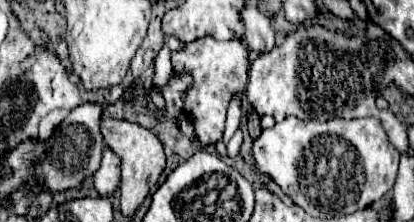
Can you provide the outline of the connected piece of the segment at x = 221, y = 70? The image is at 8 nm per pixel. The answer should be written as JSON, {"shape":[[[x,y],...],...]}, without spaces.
{"shape":[[[200,37],[198,41],[190,41],[184,49],[172,53],[172,67],[178,75],[190,73],[192,85],[184,97],[184,111],[190,117],[196,137],[204,145],[216,145],[222,139],[226,109],[232,97],[238,95],[242,99],[244,89],[248,85],[248,49],[242,41],[218,41],[214,37]]]}

